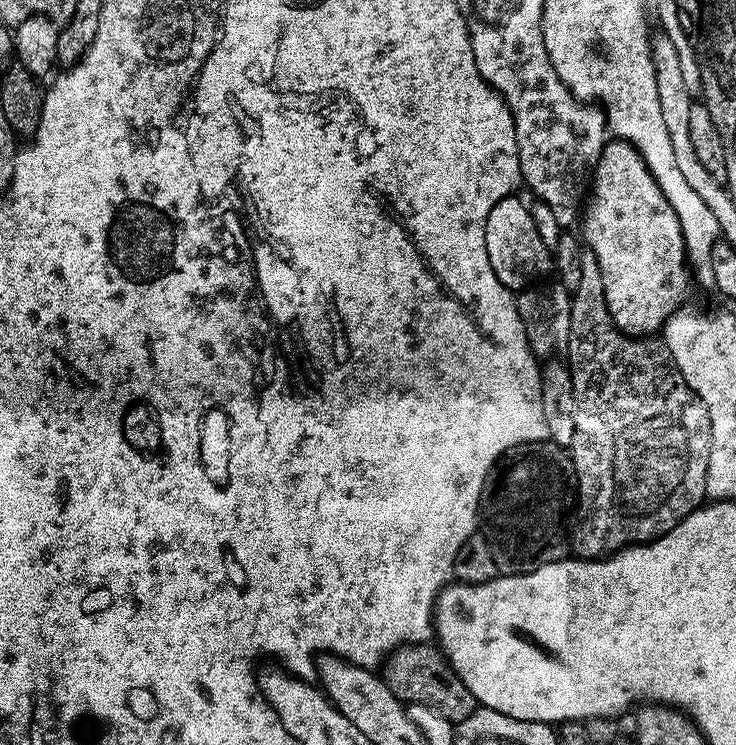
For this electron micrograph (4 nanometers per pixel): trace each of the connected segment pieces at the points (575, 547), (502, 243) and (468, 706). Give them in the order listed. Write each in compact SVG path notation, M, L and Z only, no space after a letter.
M585 250L582 254L582 279L572 292L572 309L570 310L570 338L566 349L566 365L572 373L574 394L576 395L577 410L574 412L574 436L570 447L572 465L576 471L576 498L574 505L574 519L570 524L570 548L580 558L603 558L619 552L629 544L643 544L655 540L657 536L665 536L682 518L686 518L695 508L705 503L708 491L706 490L706 470L710 462L710 414L698 398L694 390L682 378L670 350L660 338L637 338L627 336L617 328L610 318L608 307L604 301L604 287L602 274L598 270L598 262L594 254Z
M513 194L502 198L486 218L486 254L490 258L490 266L494 274L498 274L498 282L513 290L537 283L554 268L553 249L542 242L542 234L538 234L538 226L534 226L531 207L518 197Z
M404 644L387 657L382 665L382 677L390 692L405 705L418 704L436 709L453 724L460 723L473 713L478 706L466 684L449 666L448 660L437 645Z

